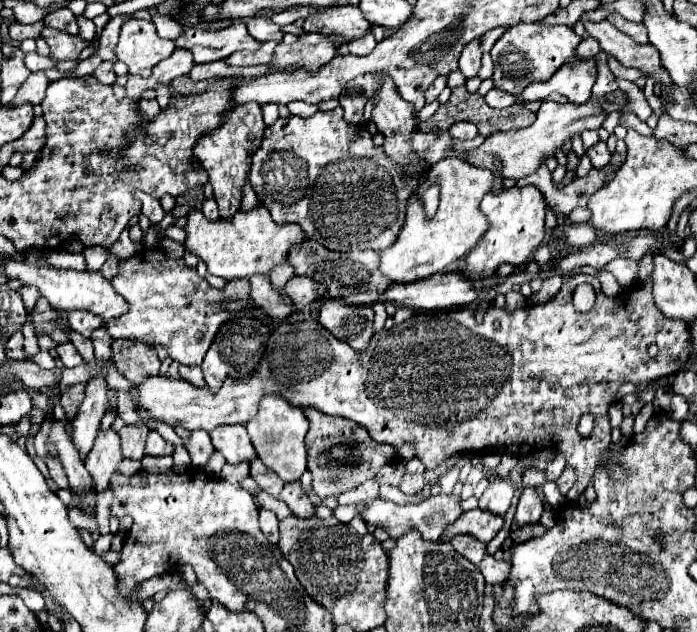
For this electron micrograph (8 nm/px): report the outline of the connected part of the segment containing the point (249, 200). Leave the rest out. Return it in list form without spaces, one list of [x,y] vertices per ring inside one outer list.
[[[246,180],[244,184],[244,190],[242,190],[242,200],[240,200],[240,208],[248,210],[248,208],[254,208],[258,204],[258,198],[256,198],[256,192],[252,190],[252,184]]]

